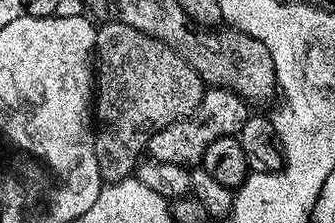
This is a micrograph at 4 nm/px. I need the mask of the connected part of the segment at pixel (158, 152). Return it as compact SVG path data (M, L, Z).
M207 87L202 94L200 106L192 116L172 122L172 126L164 126L152 138L148 138L146 152L151 161L160 164L201 165L204 152L216 138L221 136L238 136L241 128L252 115L251 105L237 96L231 88Z

